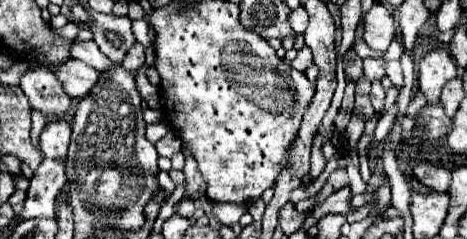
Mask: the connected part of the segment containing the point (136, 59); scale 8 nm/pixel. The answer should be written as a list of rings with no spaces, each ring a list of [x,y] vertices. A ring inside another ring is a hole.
[[[135,43],[135,45],[129,49],[129,53],[127,53],[127,57],[123,59],[121,65],[123,65],[125,69],[129,69],[129,71],[137,71],[137,69],[143,67],[143,63],[145,63],[143,45],[141,45],[141,43]]]

